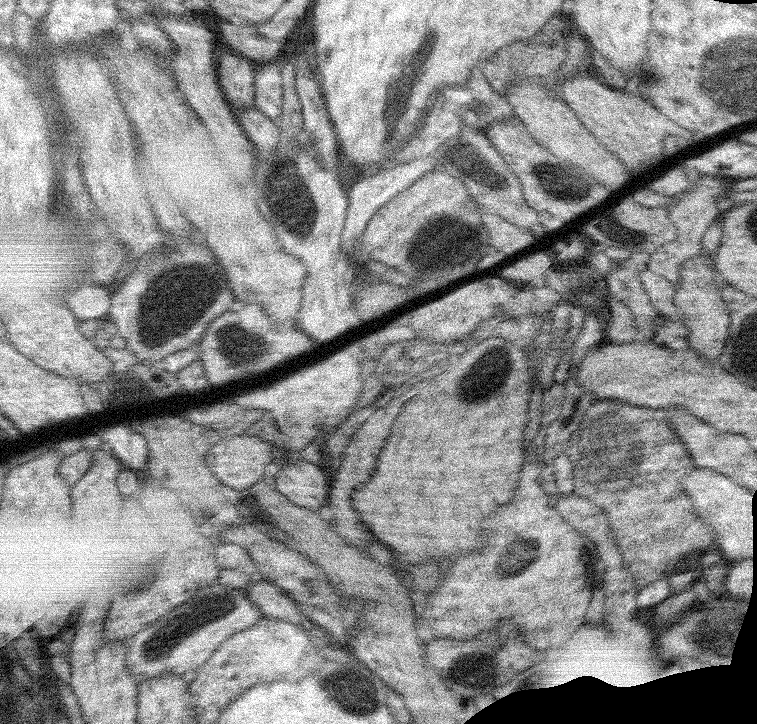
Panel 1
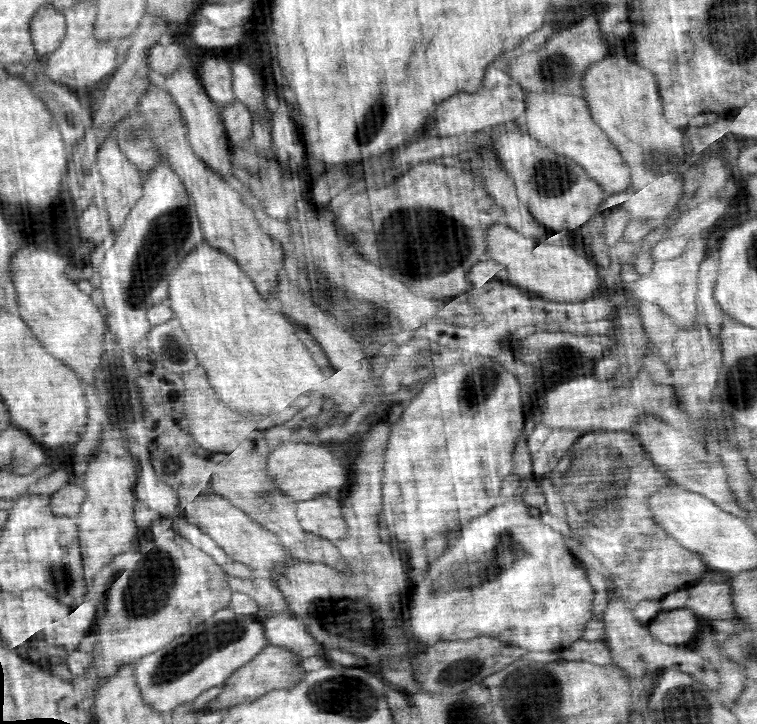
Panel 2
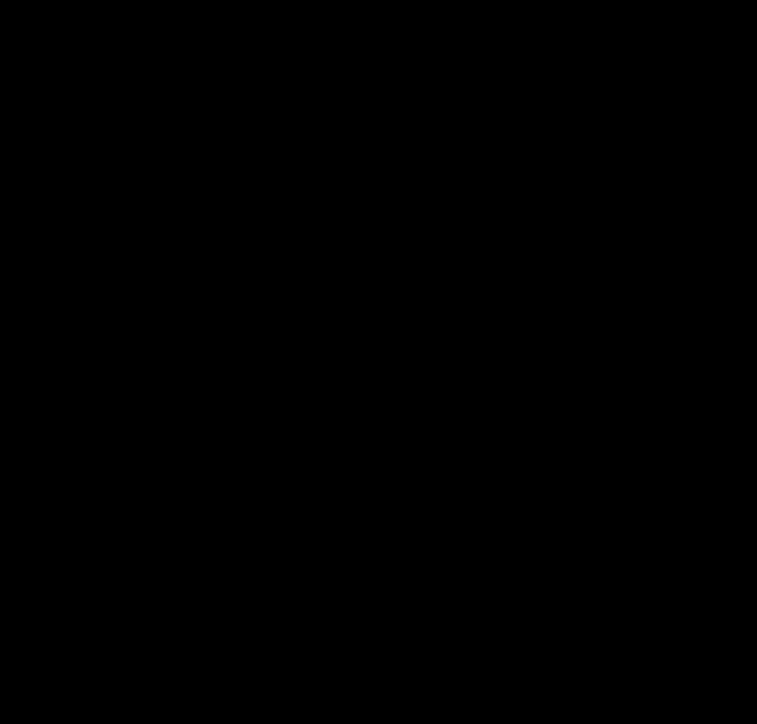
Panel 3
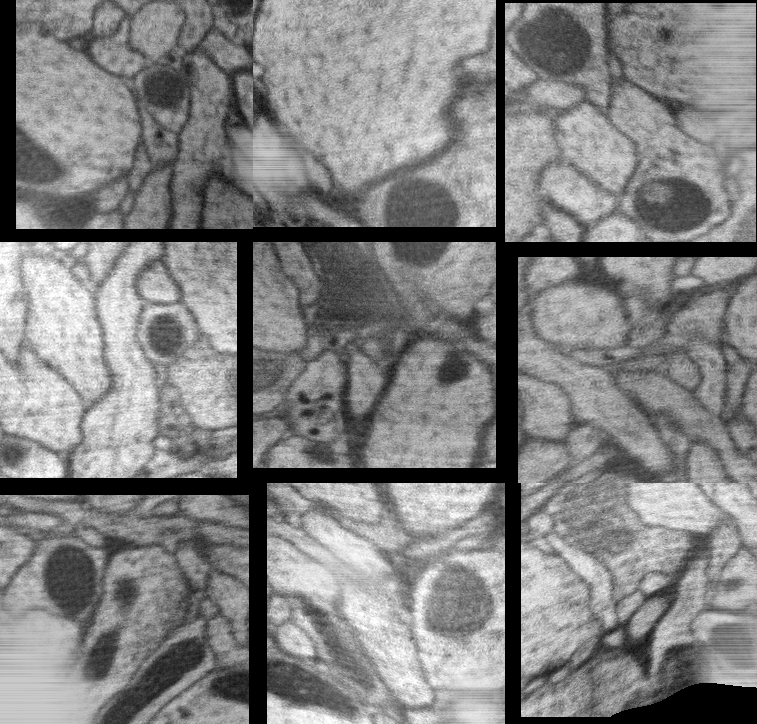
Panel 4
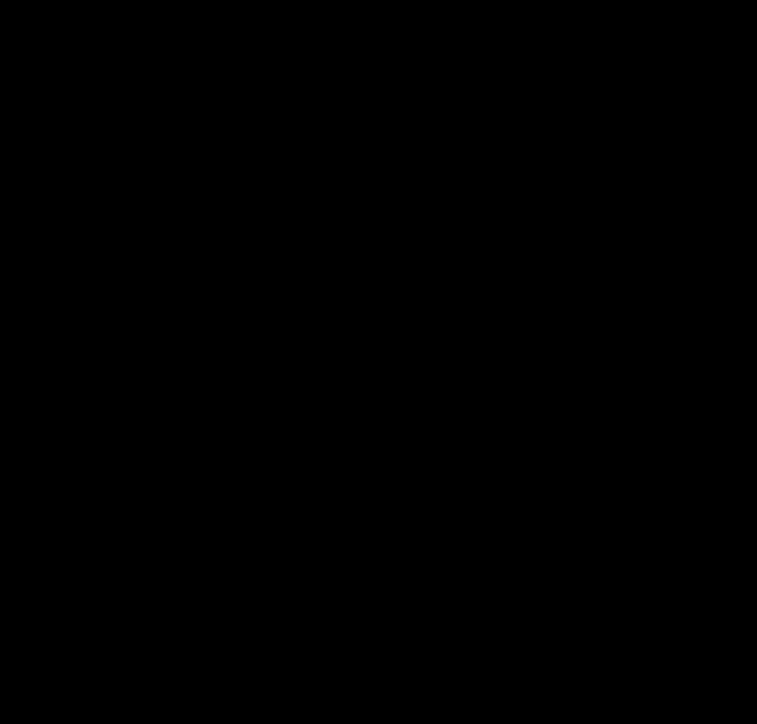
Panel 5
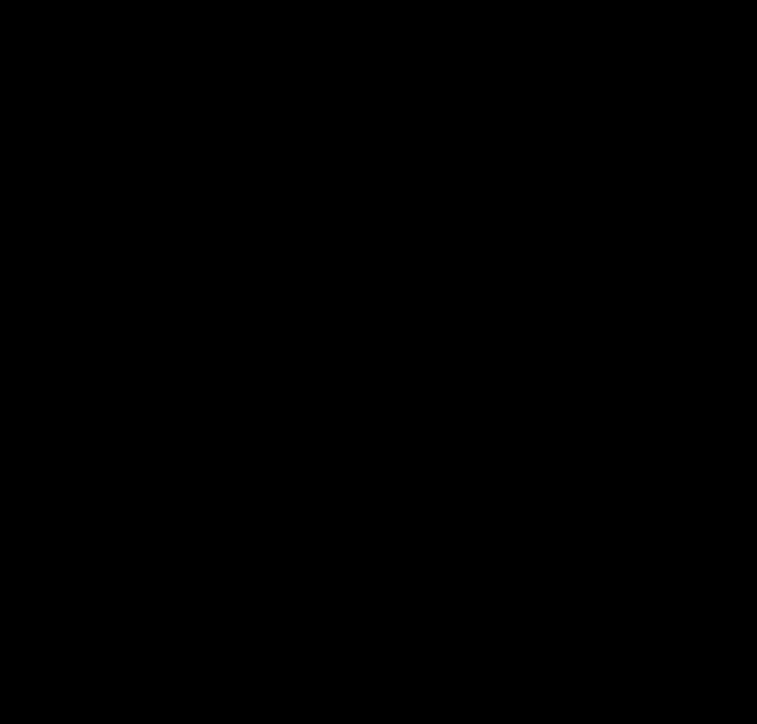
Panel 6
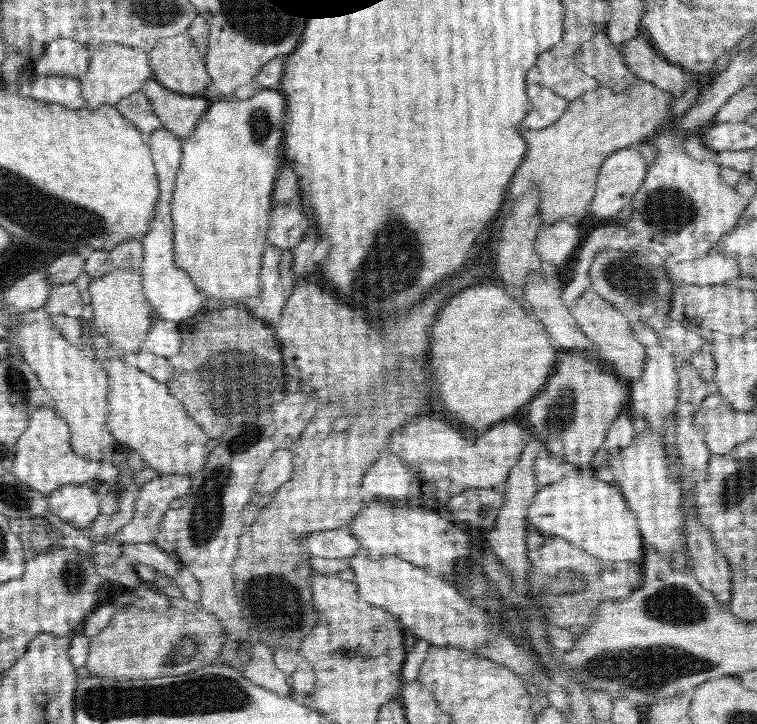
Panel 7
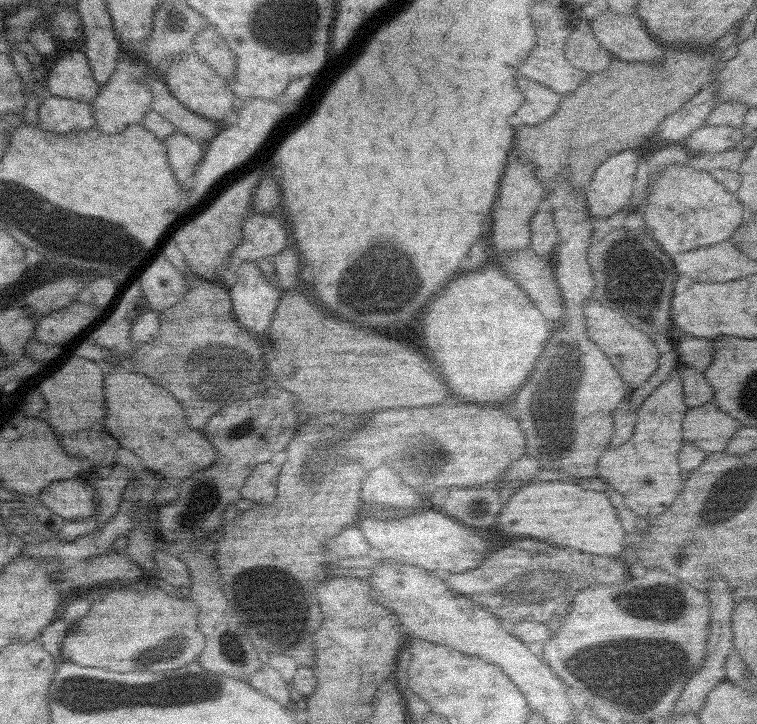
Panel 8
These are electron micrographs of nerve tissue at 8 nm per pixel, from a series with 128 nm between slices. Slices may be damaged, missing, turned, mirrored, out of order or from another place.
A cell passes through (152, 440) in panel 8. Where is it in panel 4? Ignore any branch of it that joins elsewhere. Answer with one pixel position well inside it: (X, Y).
(61, 325)

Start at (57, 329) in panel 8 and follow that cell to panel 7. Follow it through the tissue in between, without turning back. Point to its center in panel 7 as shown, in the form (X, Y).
(67, 299)

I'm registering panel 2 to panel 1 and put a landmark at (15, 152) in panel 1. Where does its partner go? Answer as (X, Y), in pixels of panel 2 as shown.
(23, 145)

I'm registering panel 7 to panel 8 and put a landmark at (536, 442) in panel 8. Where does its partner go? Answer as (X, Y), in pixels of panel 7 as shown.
(542, 447)

